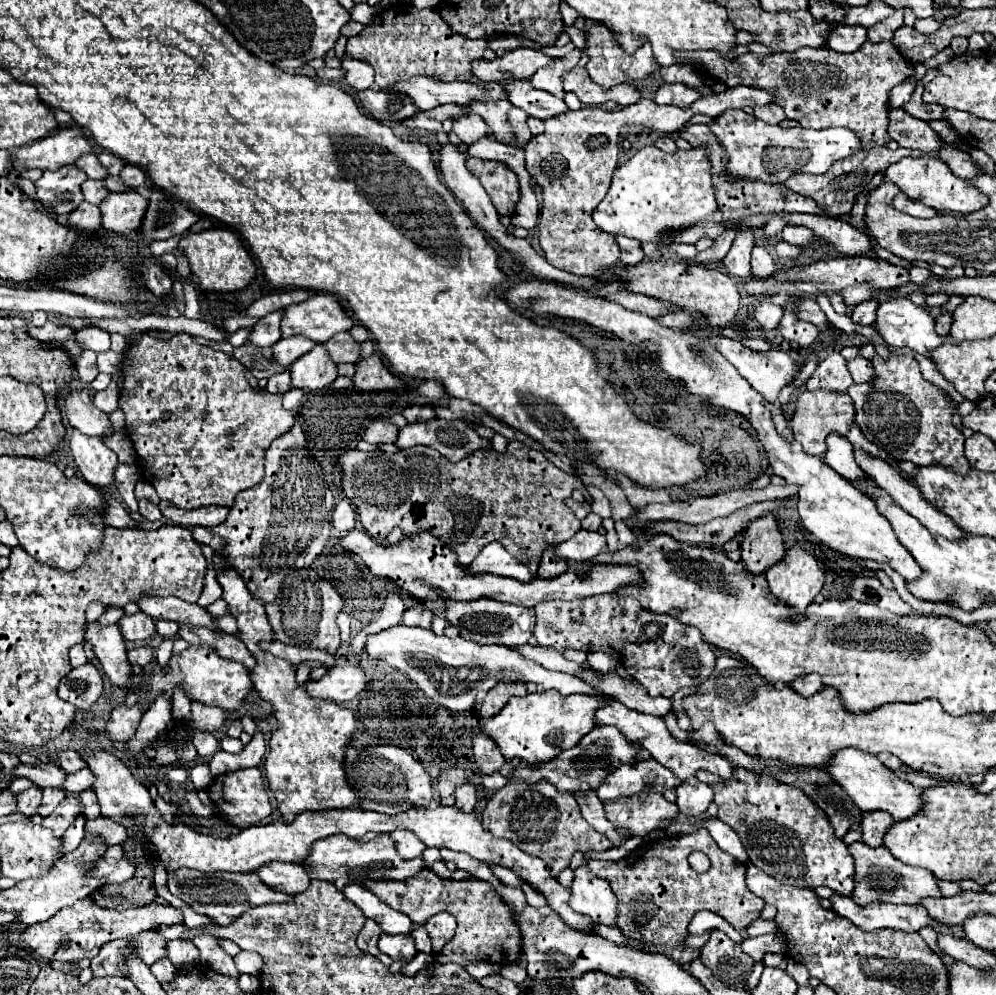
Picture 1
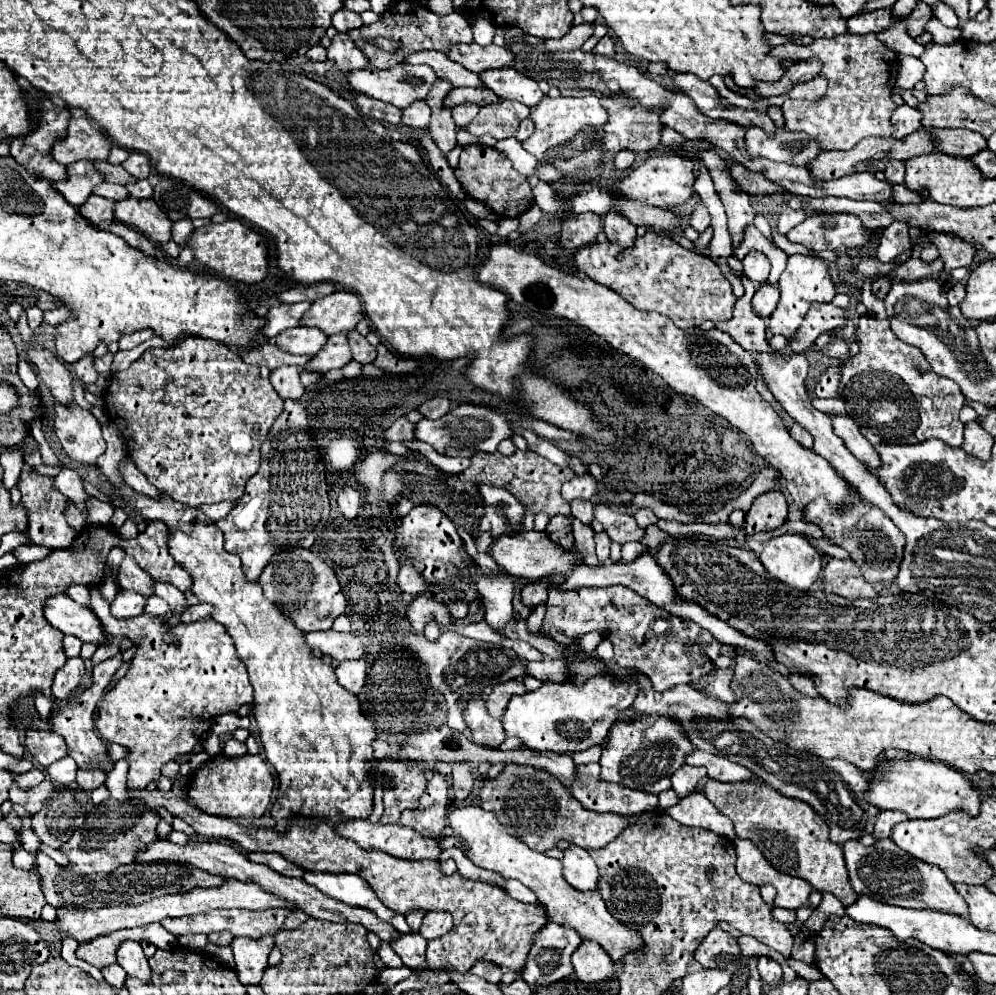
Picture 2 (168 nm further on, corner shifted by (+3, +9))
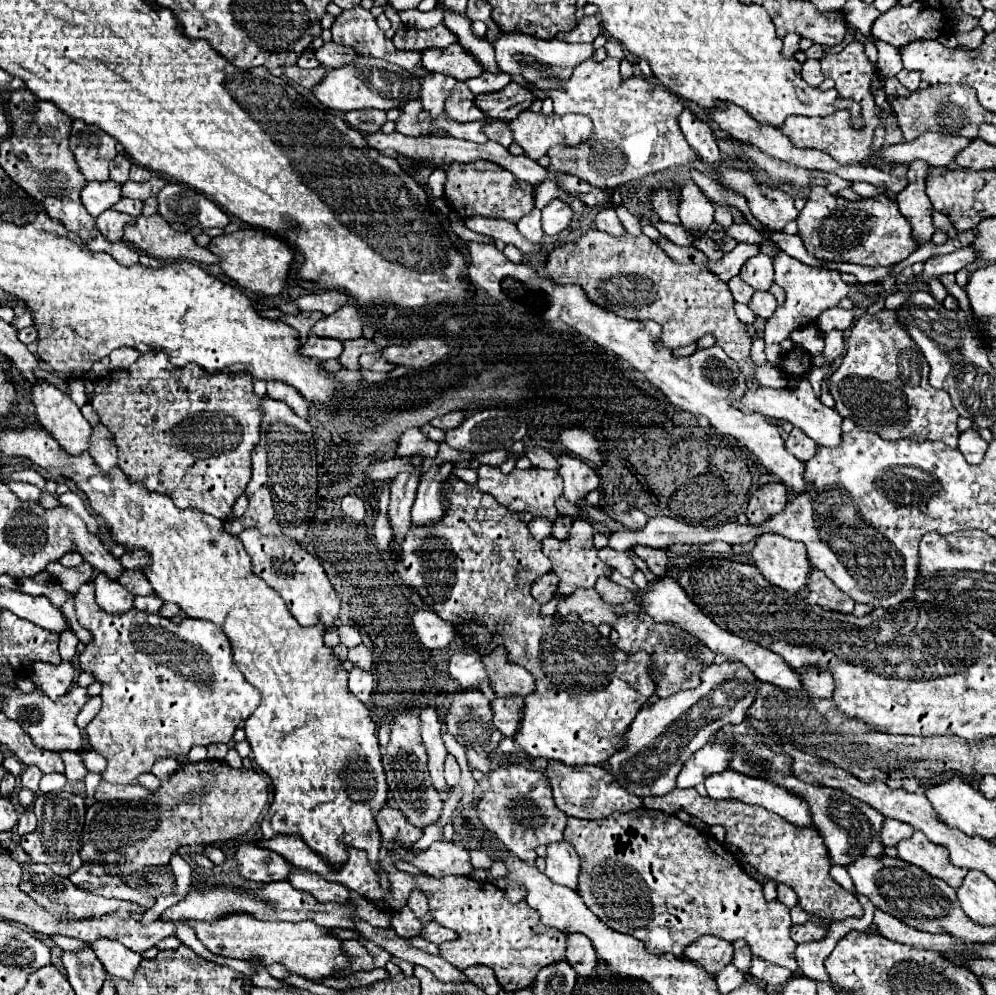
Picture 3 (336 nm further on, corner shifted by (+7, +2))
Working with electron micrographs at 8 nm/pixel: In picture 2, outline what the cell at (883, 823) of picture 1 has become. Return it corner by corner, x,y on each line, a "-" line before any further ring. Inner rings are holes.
881,811
879,817
877,817
873,835
875,835
877,839
887,839
887,837
891,837
893,827
895,827
897,823
901,823
901,821
907,821
907,819
909,819
909,817
905,817
905,813
901,813
901,811

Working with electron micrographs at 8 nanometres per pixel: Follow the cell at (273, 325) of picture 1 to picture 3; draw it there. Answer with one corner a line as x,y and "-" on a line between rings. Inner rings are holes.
297,312
297,314
289,314
289,326
293,326
299,332
299,342
303,344
305,338
309,336
309,328
313,328
313,324
321,320
321,312

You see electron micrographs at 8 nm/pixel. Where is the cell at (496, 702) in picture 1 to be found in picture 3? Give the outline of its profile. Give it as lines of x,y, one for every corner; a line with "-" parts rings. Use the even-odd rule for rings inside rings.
509,696
509,698
495,698
491,702
493,710
493,724
503,736
513,736
517,732
517,720
521,718
523,698
521,696

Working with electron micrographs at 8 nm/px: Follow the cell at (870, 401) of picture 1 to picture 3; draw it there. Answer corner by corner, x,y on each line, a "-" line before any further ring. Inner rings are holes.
881,310
877,314
863,314
855,320
847,338
847,352
841,366
829,376
827,388
835,398
835,410
843,418
851,418
855,426
879,434
883,440
941,440
949,448
957,448
957,410
945,390
929,386
929,366
921,356
921,350
913,344
907,332
897,324
895,310

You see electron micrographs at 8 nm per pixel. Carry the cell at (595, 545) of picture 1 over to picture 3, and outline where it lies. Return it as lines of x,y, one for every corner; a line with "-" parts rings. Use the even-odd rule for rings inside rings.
607,546
607,548
601,548
601,550
599,550
599,558
601,558
607,566
617,568
619,572
623,572
623,576
627,576
627,578
631,578
633,572
635,572
635,564
631,562
629,554
625,554
625,552
615,552
613,548

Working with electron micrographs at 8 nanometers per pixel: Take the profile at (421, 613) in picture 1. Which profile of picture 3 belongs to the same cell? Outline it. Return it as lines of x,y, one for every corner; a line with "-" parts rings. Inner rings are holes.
417,610
413,614
413,626
419,636
419,642
429,650
445,648
457,634
451,622
445,622
431,610

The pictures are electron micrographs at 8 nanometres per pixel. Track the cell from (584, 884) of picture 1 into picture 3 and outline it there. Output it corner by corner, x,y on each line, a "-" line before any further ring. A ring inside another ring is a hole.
557,842
547,846
545,874
551,882
577,890
579,888
579,856
571,844

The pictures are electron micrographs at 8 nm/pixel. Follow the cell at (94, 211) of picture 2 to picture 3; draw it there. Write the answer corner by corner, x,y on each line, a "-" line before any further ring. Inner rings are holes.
105,210
97,216
97,228
109,238
109,240
121,240
123,238
123,226
127,222
133,222
131,216
115,212
115,210

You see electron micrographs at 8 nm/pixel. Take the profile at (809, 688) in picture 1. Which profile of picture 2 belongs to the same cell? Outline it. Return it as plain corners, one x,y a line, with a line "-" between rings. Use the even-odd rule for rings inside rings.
795,673
795,675
789,675
789,681
791,685
801,691
803,695
809,695
809,697
817,697
817,689
815,689
815,683
813,683
813,675
807,675
807,673

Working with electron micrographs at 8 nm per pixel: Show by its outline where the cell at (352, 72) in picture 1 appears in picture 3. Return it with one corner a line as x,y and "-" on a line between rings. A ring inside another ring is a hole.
335,42
323,44
319,50
315,50
315,56
327,68
343,68
343,66
353,64
357,60
355,52
349,52
345,46
335,44

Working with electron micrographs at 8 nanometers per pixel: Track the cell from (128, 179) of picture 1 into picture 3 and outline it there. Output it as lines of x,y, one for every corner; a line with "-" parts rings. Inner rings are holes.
131,164
131,172
129,172
129,180
133,182
145,182
151,178
151,172
139,164

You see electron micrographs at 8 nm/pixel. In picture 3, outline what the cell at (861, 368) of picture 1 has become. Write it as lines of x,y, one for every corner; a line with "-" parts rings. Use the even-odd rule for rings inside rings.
829,332
825,334
825,348
821,354
811,356
813,366
823,366
823,364
831,364
833,360
837,360
843,352
843,334
841,332

